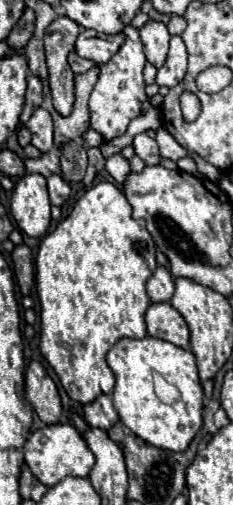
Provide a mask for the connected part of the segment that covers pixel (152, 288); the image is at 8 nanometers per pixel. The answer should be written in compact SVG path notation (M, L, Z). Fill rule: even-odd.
M159 266L153 276L147 280L147 294L153 302L169 302L173 298L175 292L175 284L173 284L173 276L167 268Z

